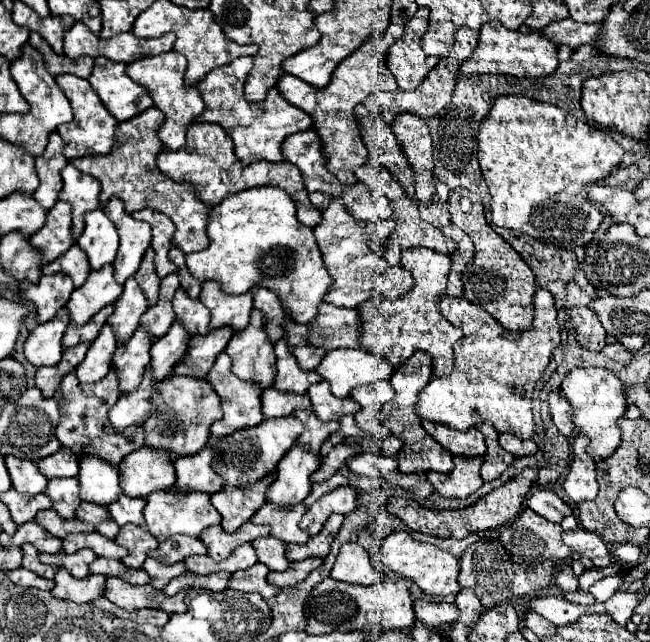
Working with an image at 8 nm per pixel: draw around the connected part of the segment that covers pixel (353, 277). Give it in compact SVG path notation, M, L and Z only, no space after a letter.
M323 193L321 215L323 215L323 219L317 227L313 227L313 235L319 243L325 265L333 277L333 287L325 295L327 303L353 309L353 307L361 305L365 299L371 299L371 297L397 299L401 295L407 295L413 289L415 279L411 277L411 273L407 269L391 267L385 261L383 253L377 253L375 249L371 249L373 239L383 239L383 243L385 243L389 239L389 235L395 231L393 219L359 221L347 211L343 199L335 199L327 193Z

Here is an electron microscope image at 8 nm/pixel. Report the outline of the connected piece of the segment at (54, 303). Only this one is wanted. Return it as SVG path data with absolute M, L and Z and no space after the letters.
M59 271L59 273L53 273L53 275L43 275L37 283L25 281L23 297L27 301L35 303L37 317L43 323L67 305L67 299L69 299L73 289L75 287L71 283L71 277L67 277L65 273Z

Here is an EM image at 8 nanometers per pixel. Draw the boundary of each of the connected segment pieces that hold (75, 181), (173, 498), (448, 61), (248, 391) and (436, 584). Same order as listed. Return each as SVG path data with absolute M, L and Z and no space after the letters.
M71 163L63 167L61 177L63 177L63 189L59 193L59 199L69 201L73 207L73 239L75 239L75 235L83 231L83 215L87 211L95 211L101 207L99 199L101 183L95 177L77 171Z
M155 491L147 497L147 507L143 509L145 523L151 535L155 535L159 541L165 541L177 533L199 537L199 533L211 525L221 523L221 515L215 511L215 507L209 501L207 493L193 491L193 493L181 493L181 491Z
M459 29L459 31L455 31L453 51L451 51L447 57L441 57L439 65L427 75L427 79L423 79L423 83L421 83L415 91L395 91L395 93L393 93L393 103L391 103L391 107L387 107L387 111L383 113L383 119L385 119L387 123L391 123L399 113L405 113L405 111L415 113L415 115L419 115L421 119L429 119L429 117L435 117L439 111L443 111L443 109L451 103L455 85L457 85L459 67L461 67L463 61L471 55L471 51L475 51L477 41L479 41L479 33L477 33L477 31L471 31L471 29Z
M221 353L213 365L213 369L209 371L209 375L205 377L213 389L219 393L221 397L221 409L223 409L223 417L221 421L215 421L211 425L211 435L213 437L227 437L231 435L233 431L237 431L239 427L253 427L253 425L259 425L265 417L263 417L263 411L261 411L261 387L259 383L253 383L253 381L245 381L245 379L239 379L237 375L231 373L231 357L227 353Z
M393 531L381 543L381 563L387 565L391 571L411 579L417 583L427 595L457 595L461 591L457 575L459 575L459 561L455 555L441 551L435 545L415 541L407 531Z

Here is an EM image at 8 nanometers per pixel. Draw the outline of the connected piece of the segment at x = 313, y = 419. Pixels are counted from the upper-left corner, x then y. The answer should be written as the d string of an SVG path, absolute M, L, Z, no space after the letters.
M295 411L295 417L299 417L305 423L303 435L297 439L297 443L313 447L313 451L319 451L321 443L339 429L339 421L321 421L313 411Z

